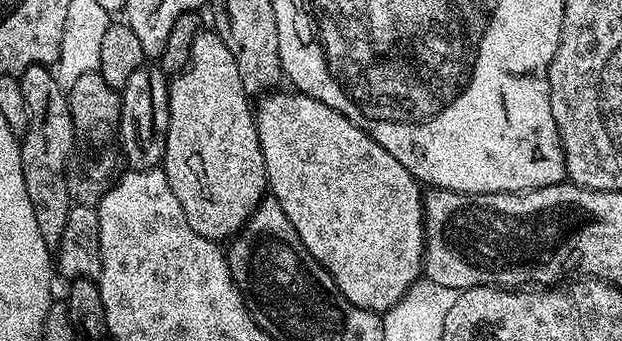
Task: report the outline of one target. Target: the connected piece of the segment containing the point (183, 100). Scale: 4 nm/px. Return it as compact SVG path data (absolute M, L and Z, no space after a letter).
M200 30L197 38L193 38L187 67L170 81L169 87L169 130L161 171L166 174L173 194L177 194L177 202L181 202L189 226L207 240L223 242L234 232L242 233L244 224L268 191L265 158L255 128L252 101L245 86L241 86L241 74L237 62L233 62L233 54L229 54L229 46L225 46L213 30Z

